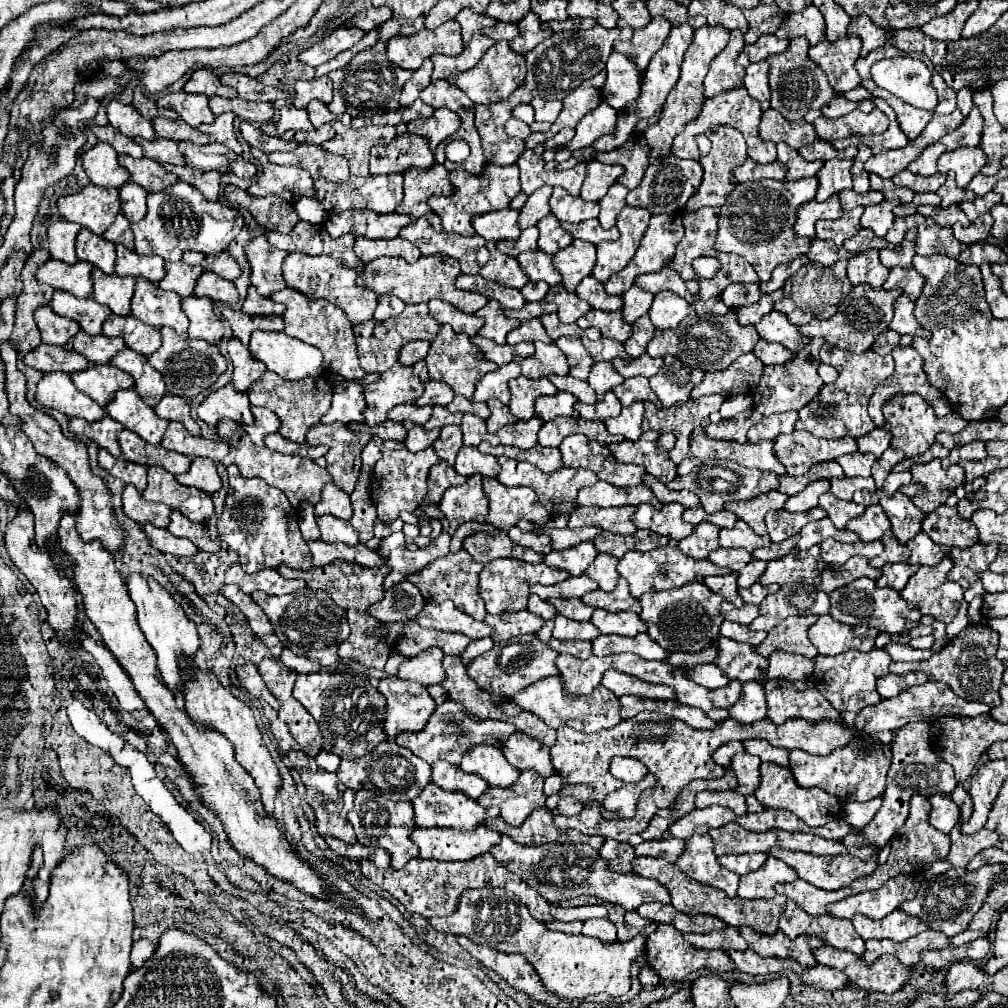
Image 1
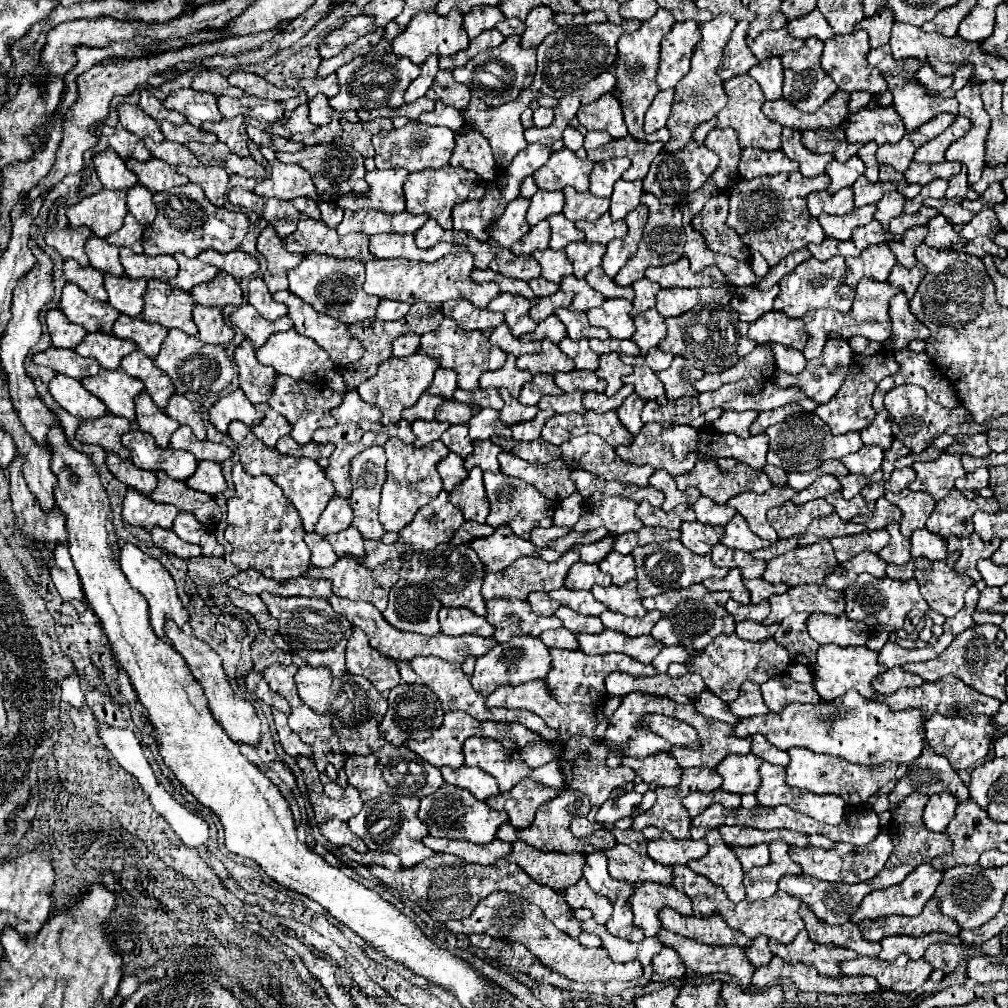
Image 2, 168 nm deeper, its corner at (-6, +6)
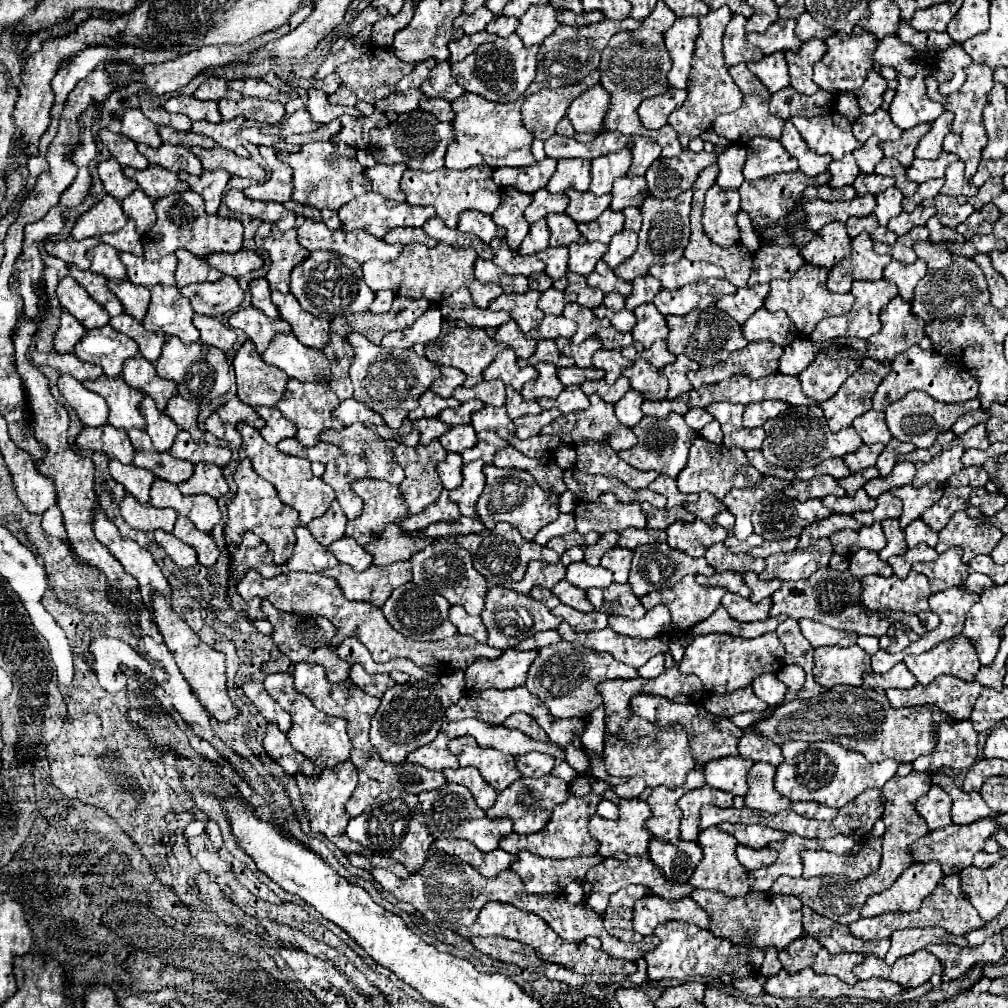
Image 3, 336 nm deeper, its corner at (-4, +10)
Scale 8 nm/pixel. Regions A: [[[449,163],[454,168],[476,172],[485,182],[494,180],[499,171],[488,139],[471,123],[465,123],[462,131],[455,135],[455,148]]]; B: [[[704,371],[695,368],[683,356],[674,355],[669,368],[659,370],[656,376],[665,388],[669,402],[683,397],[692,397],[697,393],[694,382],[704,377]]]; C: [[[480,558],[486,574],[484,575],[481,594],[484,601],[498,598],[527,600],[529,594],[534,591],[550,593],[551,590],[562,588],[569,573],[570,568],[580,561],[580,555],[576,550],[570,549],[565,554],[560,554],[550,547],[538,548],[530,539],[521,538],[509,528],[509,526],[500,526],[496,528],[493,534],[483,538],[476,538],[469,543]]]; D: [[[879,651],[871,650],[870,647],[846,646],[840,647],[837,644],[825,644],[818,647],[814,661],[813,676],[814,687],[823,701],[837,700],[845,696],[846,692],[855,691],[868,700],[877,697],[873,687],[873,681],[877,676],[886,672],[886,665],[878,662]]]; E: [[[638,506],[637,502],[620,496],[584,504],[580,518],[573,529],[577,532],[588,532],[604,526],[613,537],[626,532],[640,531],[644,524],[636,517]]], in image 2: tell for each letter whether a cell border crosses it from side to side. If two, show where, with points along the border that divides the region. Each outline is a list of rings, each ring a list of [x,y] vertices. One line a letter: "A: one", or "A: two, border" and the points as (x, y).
A: one
B: one
C: two, border (561, 555), (554, 561), (546, 561), (535, 556), (520, 556), (499, 570), (486, 571)
D: one
E: one

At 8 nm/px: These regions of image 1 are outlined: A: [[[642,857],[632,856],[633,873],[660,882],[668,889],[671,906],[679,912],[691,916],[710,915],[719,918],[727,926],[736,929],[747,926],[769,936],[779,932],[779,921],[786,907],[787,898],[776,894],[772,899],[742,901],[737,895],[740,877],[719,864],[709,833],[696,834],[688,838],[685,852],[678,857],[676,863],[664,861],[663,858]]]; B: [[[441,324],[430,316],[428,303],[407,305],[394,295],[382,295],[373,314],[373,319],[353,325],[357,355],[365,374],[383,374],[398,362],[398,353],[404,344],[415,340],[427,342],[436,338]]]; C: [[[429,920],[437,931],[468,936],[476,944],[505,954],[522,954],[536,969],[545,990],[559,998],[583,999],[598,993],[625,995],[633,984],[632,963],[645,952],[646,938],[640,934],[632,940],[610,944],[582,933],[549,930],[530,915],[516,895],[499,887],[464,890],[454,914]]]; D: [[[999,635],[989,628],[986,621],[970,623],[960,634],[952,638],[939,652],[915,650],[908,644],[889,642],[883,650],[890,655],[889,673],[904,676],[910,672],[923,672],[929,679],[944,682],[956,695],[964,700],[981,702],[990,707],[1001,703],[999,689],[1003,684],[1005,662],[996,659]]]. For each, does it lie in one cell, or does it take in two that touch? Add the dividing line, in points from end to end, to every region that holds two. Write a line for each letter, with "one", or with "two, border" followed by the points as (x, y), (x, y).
A: two, border (675, 863), (683, 873), (692, 879), (721, 889), (729, 896), (737, 895)
B: two, border (406, 304), (401, 312), (393, 316), (381, 320), (372, 319)
C: one
D: two, border (934, 652), (928, 659), (921, 661), (891, 661)

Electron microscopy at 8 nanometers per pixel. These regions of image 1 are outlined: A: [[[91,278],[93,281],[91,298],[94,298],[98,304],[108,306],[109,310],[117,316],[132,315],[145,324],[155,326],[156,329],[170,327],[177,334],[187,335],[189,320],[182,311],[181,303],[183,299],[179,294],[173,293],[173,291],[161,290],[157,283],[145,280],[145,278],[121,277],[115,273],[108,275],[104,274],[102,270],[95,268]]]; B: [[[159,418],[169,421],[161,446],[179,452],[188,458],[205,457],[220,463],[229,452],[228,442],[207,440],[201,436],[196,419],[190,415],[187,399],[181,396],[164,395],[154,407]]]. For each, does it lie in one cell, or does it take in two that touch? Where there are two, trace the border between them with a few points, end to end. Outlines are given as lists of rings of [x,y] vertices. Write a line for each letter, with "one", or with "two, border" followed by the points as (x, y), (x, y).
A: two, border (137, 279), (130, 298), (131, 314)
B: two, border (169, 423), (172, 420), (178, 421), (189, 433), (200, 435)

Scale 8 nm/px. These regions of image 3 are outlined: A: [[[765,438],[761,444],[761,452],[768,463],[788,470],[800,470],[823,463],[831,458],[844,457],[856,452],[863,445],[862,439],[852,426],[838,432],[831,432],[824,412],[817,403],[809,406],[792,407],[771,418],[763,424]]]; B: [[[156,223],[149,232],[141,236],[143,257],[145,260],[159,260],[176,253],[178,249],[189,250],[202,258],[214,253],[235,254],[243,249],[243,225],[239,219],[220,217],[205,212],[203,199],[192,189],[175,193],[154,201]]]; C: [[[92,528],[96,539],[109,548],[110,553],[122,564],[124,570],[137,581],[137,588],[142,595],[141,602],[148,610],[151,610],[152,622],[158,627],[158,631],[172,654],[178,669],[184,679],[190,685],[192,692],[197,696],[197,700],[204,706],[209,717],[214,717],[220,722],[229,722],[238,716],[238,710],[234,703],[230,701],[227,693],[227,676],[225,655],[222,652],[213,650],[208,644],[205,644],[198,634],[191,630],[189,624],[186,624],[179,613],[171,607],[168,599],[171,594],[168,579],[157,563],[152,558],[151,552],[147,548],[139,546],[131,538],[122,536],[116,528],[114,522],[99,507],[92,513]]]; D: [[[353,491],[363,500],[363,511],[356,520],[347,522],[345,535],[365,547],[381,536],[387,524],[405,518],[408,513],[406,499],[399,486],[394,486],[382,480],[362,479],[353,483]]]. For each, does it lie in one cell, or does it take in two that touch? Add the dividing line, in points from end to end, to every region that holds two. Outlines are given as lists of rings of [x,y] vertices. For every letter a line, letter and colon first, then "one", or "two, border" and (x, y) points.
A: one
B: one
C: two, border (167, 598), (159, 591), (154, 591), (150, 595), (151, 609)
D: one

